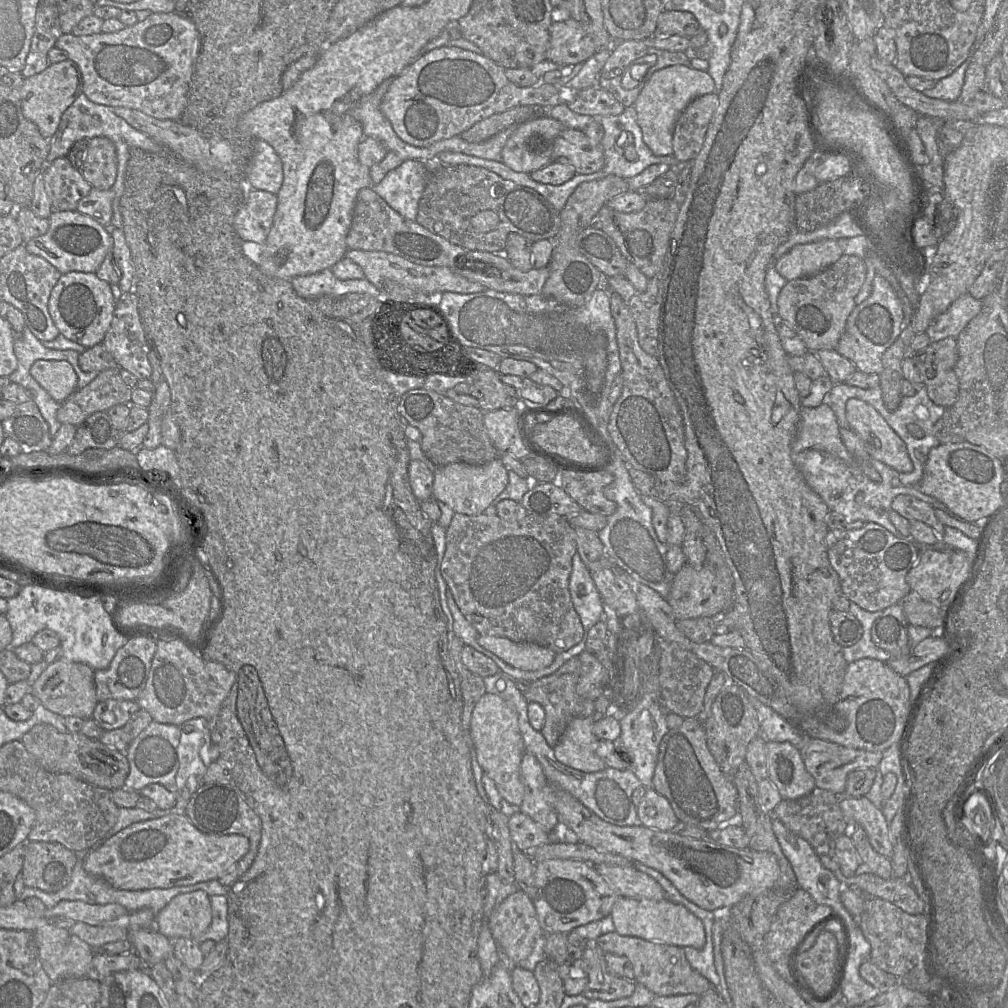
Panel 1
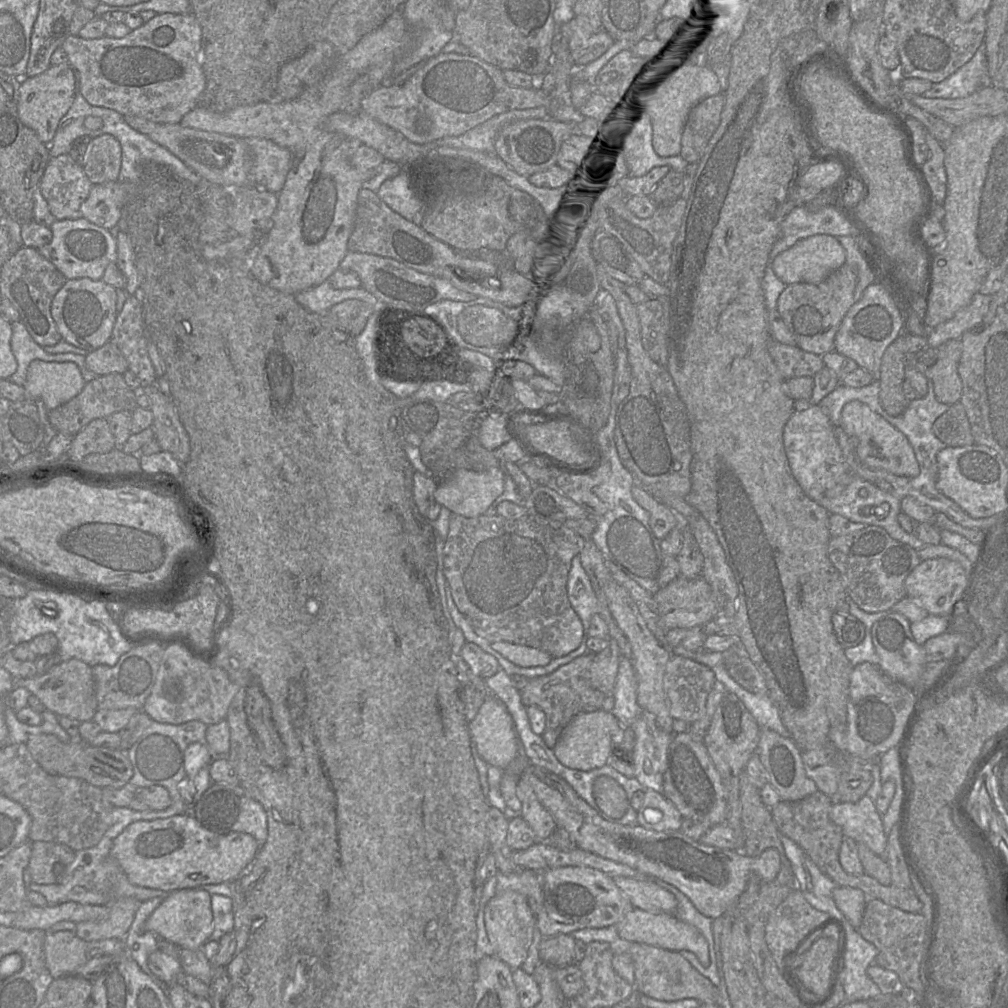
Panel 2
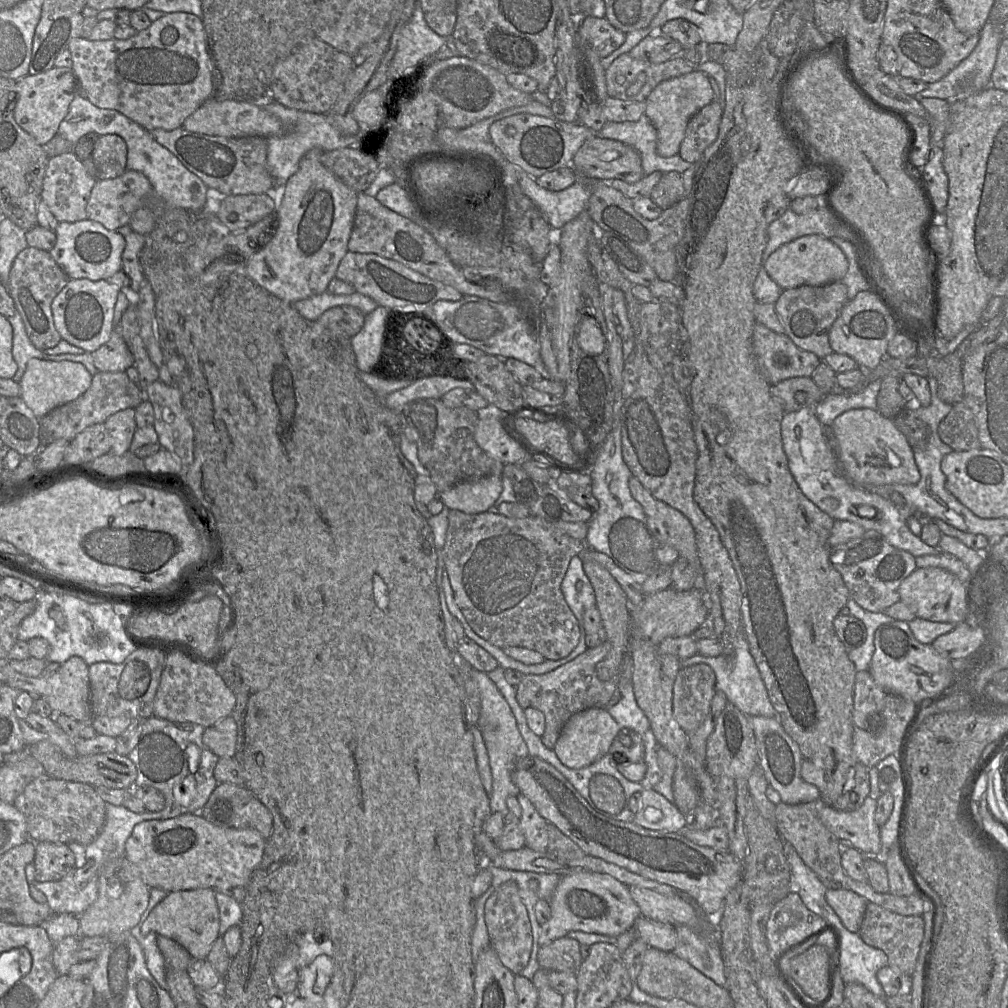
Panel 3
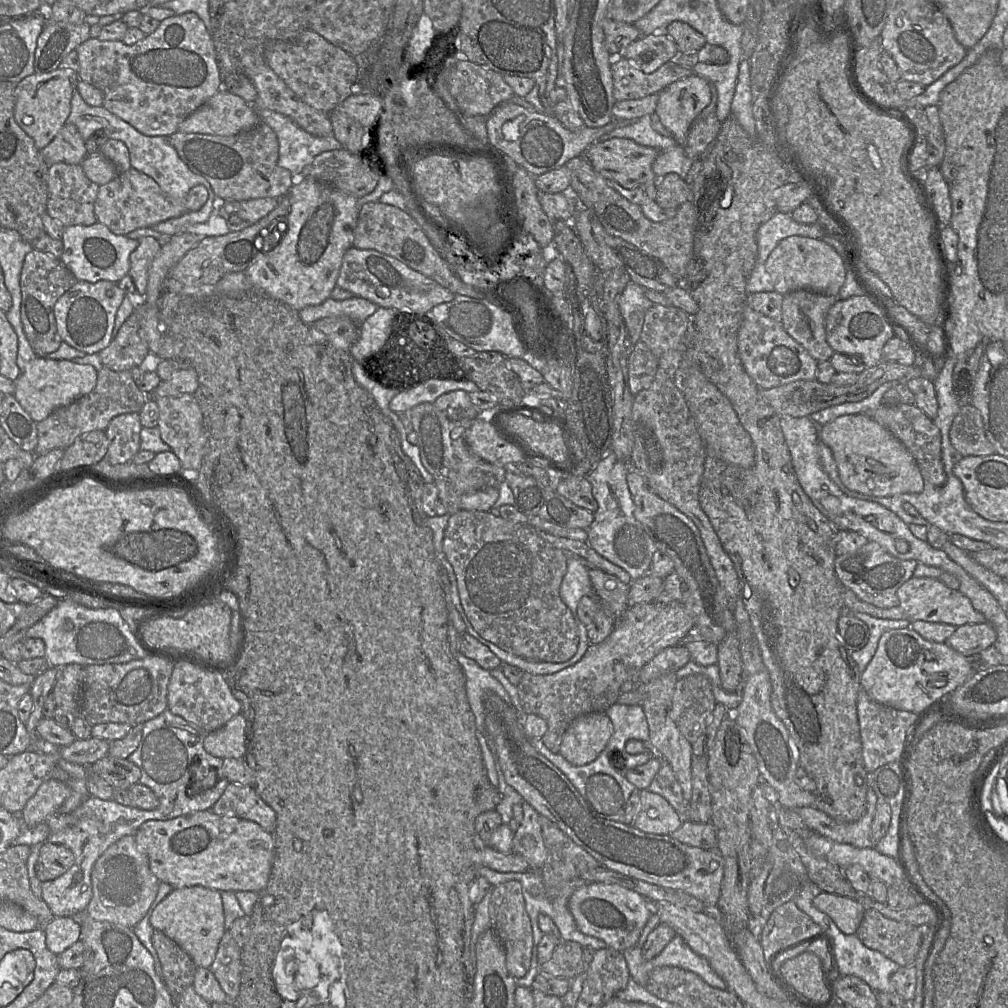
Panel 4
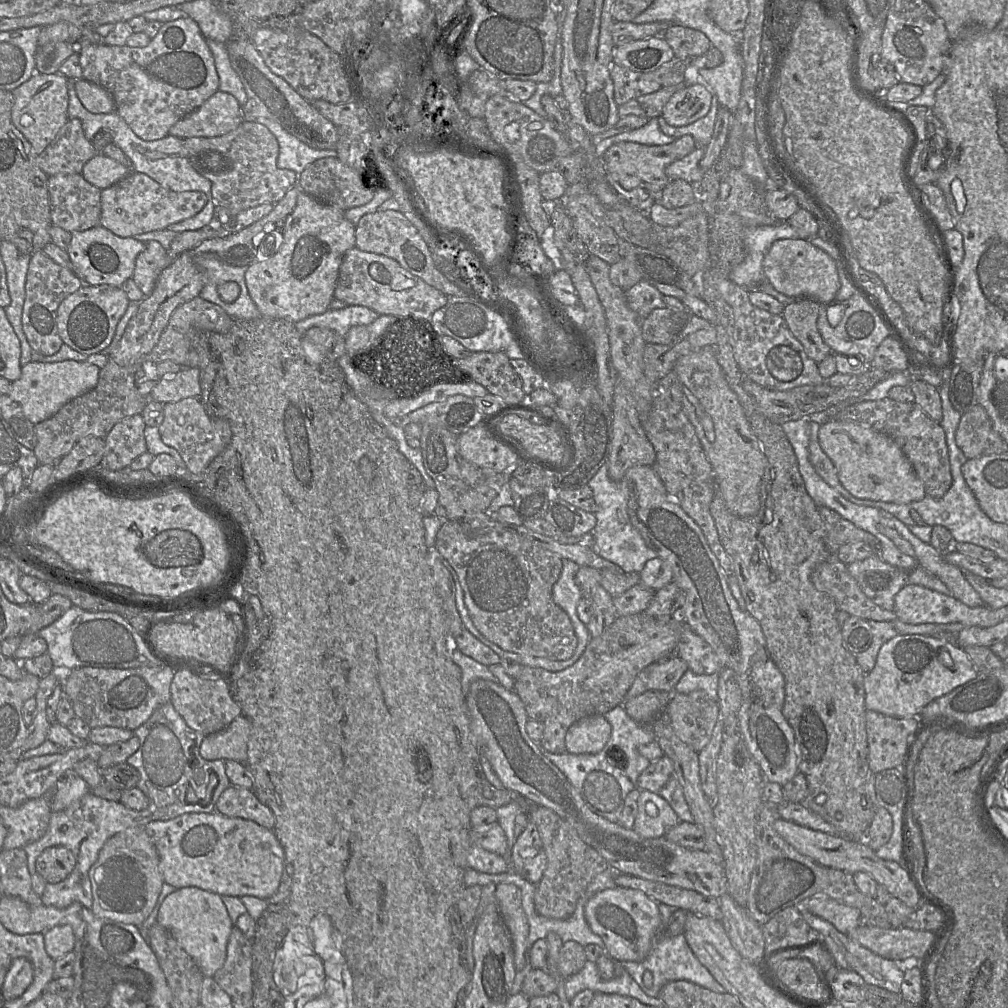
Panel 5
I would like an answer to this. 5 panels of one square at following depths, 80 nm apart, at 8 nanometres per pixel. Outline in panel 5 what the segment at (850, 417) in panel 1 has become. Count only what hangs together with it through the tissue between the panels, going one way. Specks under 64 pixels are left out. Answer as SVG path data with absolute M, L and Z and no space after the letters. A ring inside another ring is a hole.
M829 420L820 425L818 442L833 462L841 484L856 498L909 504L926 496L923 482L889 436L853 421Z

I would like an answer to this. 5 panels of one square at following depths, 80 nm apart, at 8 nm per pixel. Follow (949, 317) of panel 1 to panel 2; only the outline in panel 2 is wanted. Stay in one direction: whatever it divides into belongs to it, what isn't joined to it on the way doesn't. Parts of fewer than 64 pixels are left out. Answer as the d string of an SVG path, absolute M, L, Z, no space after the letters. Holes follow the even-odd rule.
M976 293L971 302L957 311L955 315L934 327L927 335L929 347L938 347L950 339L958 339L976 326L982 324L988 313L993 295Z

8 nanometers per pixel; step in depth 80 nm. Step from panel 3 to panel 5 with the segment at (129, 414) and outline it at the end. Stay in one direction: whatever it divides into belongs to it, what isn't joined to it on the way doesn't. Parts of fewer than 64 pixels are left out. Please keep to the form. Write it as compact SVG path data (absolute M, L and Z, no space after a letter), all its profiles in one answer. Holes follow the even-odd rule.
M141 414L126 417L116 423L104 438L105 452L99 467L121 470L147 451L144 429L146 424Z

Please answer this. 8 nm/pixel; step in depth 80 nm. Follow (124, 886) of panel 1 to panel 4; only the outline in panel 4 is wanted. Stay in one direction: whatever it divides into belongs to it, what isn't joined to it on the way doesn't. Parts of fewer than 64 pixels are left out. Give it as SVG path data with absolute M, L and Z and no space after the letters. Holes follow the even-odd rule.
M211 810L198 811L170 820L149 820L143 823L135 834L138 849L144 853L152 873L160 882L174 889L202 886L219 892L252 891L259 893L267 886L274 860L273 834L262 829L257 823L217 815Z

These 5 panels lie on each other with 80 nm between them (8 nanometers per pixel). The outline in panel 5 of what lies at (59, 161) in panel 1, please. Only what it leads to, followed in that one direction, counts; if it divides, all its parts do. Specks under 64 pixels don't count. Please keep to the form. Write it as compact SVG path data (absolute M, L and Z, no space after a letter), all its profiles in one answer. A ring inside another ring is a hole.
M56 174L48 178L52 224L70 233L100 225L101 190L87 182L82 174Z

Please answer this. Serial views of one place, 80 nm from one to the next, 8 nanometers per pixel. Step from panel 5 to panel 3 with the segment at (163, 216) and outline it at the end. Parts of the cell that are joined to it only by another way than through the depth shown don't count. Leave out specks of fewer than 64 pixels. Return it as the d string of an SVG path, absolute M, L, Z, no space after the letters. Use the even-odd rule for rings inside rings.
M126 170L116 178L97 180L86 206L88 219L101 223L110 231L118 231L120 227L128 225L134 212L152 192L149 179L138 171Z

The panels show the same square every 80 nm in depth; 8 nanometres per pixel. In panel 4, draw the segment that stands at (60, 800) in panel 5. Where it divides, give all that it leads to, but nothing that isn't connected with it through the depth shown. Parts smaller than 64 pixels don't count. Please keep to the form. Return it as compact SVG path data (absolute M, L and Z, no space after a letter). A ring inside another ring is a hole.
M59 759L59 767L68 774L67 785L71 793L58 809L59 814L69 814L76 810L88 797L90 797L88 788L88 768L75 763L69 763Z

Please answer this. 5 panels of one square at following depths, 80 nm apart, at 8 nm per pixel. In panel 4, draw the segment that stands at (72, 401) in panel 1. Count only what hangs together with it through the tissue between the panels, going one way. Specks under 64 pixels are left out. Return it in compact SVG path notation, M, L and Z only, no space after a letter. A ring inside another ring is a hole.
M103 367L97 375L95 388L71 404L55 410L46 419L37 423L38 445L36 455L44 455L54 449L67 449L82 434L105 431L110 421L118 415L139 413L150 398L134 382L131 371L113 371Z

